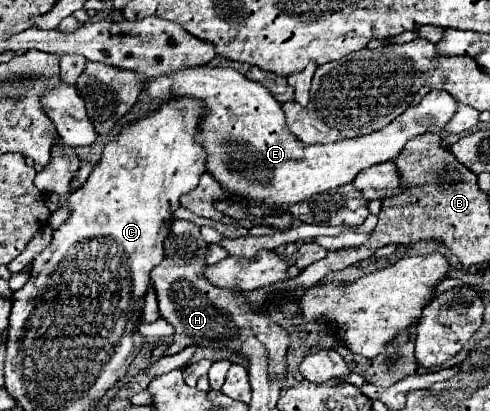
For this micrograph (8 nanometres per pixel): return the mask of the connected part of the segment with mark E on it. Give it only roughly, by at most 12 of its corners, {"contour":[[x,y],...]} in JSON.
{"contour":[[236,69],[144,79],[152,103],[194,97],[206,171],[224,193],[294,205],[442,133],[432,89],[364,137],[304,145]]}

